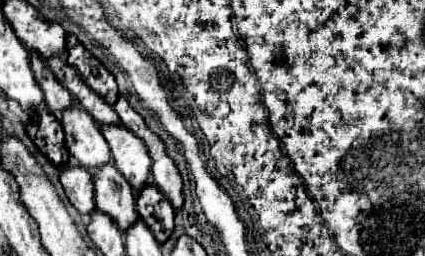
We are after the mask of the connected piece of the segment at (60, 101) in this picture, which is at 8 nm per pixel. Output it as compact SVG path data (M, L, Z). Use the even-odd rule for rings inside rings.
M31 55L31 69L35 73L35 79L45 95L45 103L47 109L55 115L59 115L61 111L69 109L73 105L73 97L71 93L53 77L53 73L49 71L47 65L41 65L41 61L37 61L37 57Z

